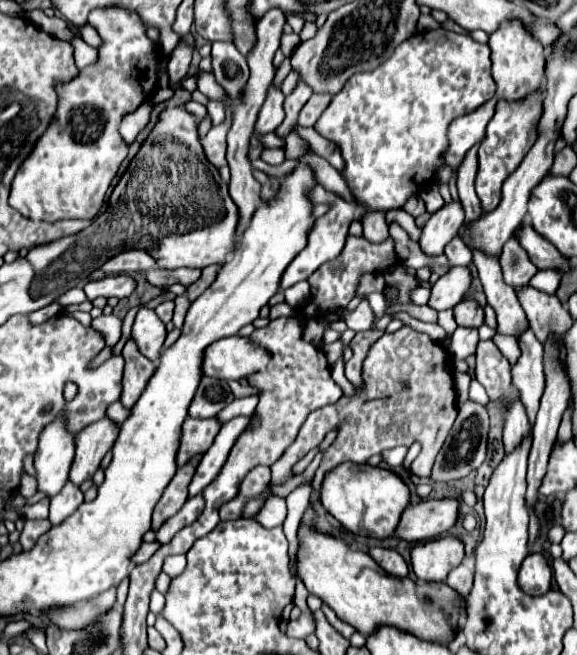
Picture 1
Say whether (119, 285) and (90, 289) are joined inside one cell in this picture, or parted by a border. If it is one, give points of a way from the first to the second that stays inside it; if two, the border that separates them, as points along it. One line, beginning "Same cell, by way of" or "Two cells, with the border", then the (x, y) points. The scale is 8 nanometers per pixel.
Same cell, by way of (105, 290)

